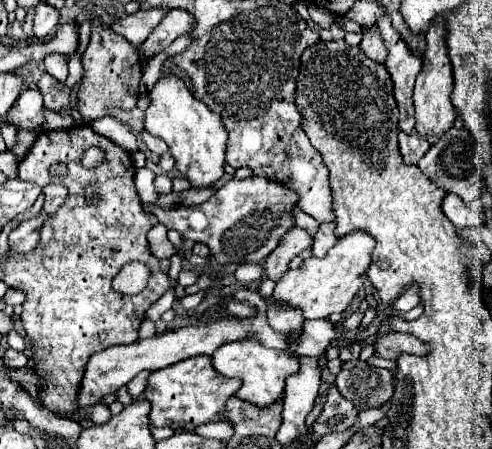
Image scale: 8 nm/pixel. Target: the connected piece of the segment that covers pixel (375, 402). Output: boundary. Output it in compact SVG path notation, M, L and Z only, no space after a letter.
M348 360L336 376L336 388L358 410L378 408L390 400L394 378L390 370L370 366L362 360Z

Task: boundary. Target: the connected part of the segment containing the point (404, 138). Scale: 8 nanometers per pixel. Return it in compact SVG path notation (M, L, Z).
M400 132L400 154L406 164L418 164L418 160L428 152L428 142L420 138L420 134L404 134Z

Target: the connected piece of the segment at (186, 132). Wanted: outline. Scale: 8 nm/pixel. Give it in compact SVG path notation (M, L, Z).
M168 76L156 82L150 98L152 104L146 110L144 128L168 144L170 154L176 160L176 168L182 176L186 176L190 188L214 186L214 182L222 178L226 162L228 132L222 124L222 118L208 110L208 106L204 106L200 100L196 100L186 84L176 76Z

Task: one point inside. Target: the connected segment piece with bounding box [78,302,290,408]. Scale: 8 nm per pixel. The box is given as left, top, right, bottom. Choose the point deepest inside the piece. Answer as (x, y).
(109, 370)

